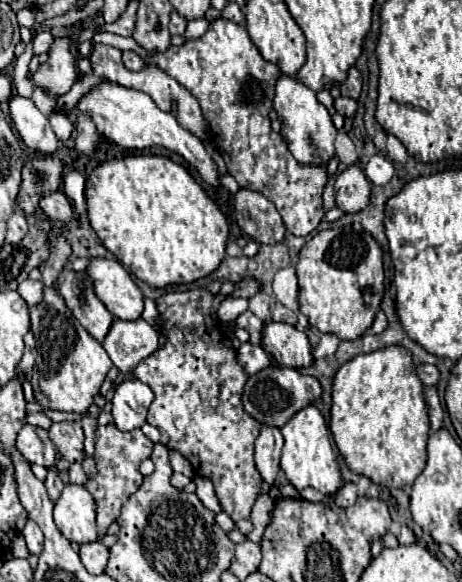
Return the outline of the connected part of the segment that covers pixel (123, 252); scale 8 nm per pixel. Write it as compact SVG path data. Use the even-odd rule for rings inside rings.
M129 156L129 158L121 158L121 160L111 160L111 162L105 162L101 166L97 166L89 178L87 178L87 184L85 184L85 198L87 198L87 214L89 214L89 222L93 226L93 230L97 232L101 244L117 258L119 264L125 266L127 272L131 272L137 280L143 280L147 282L151 288L167 288L167 286L175 286L175 284L193 284L201 278L207 278L211 276L219 264L223 262L225 258L225 246L227 246L227 238L229 238L229 226L227 226L227 220L225 216L221 214L221 210L217 208L217 204L207 198L207 194L203 192L203 188L191 178L191 174L175 164L173 160L169 158L163 158L163 156Z

